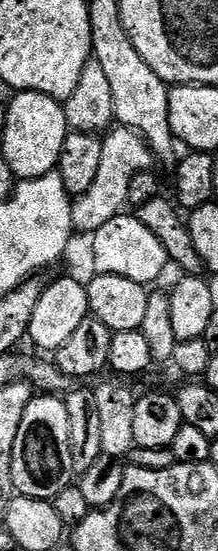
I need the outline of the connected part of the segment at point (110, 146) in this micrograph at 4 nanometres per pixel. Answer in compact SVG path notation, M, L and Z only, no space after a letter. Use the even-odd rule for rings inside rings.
M116 128L105 133L103 140L98 176L94 184L90 184L90 192L79 195L72 203L72 225L79 233L81 230L87 236L95 234L108 220L125 209L130 180L138 173L151 171L154 166L152 149L141 134L135 134L127 128Z

